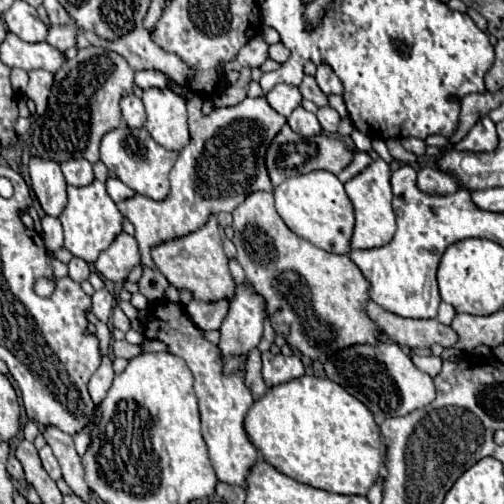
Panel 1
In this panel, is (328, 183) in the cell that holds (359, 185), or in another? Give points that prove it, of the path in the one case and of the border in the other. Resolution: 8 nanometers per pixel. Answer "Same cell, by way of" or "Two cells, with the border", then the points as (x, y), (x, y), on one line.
Two cells, with the border (344, 183), (346, 194), (352, 201), (355, 214), (354, 231), (350, 238), (351, 251)

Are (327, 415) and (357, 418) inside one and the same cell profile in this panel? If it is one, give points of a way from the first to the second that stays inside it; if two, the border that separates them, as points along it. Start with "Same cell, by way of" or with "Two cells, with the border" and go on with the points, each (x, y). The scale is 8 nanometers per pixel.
Same cell, by way of (342, 418)

